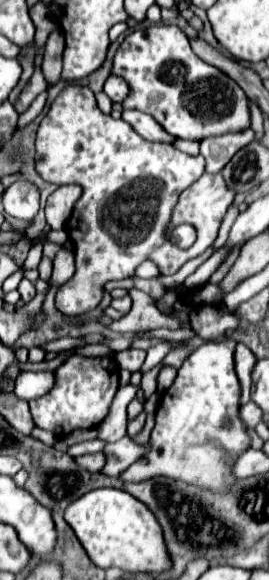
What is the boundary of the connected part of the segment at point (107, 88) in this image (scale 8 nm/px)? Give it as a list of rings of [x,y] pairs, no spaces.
[[[110,75],[104,85],[104,93],[116,103],[122,103],[128,97],[128,89],[130,85],[122,77],[116,77],[116,75]]]

